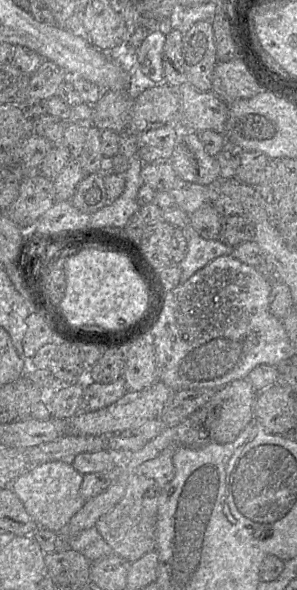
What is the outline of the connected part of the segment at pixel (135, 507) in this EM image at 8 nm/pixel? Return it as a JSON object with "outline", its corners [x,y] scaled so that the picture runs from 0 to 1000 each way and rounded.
{"outline":[[[448,803],[428,820],[411,846],[377,864],[340,875],[323,895],[377,929],[380,937],[438,954],[471,947],[492,937],[522,932],[525,886],[542,829],[515,812]]]}

